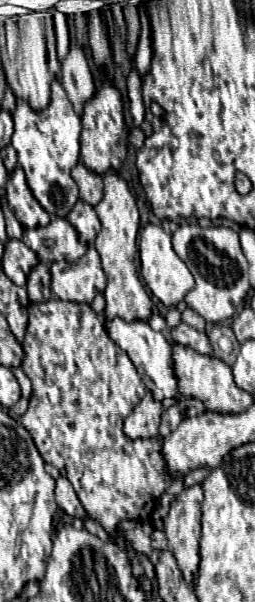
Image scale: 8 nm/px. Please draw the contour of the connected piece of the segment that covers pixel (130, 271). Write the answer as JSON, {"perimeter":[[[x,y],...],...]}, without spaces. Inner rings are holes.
{"perimeter":[[[111,169],[103,175],[105,181],[105,195],[103,199],[95,205],[95,211],[101,219],[101,233],[95,239],[95,249],[101,255],[101,265],[107,273],[107,289],[105,289],[105,317],[113,319],[113,317],[121,317],[125,321],[147,321],[151,315],[151,299],[145,293],[139,275],[137,275],[137,267],[135,267],[135,257],[137,255],[137,238],[140,230],[140,215],[135,203],[135,197],[131,195],[127,181],[121,177],[119,171]]]}

